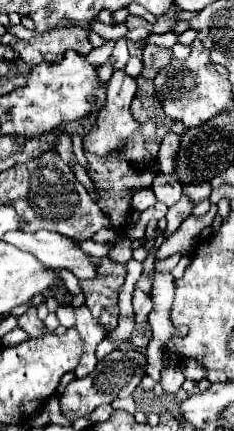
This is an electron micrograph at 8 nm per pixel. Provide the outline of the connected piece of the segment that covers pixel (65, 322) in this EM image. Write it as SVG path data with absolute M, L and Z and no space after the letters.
M71 305L69 307L59 307L57 317L59 317L59 323L63 327L73 327L75 325L75 309Z

